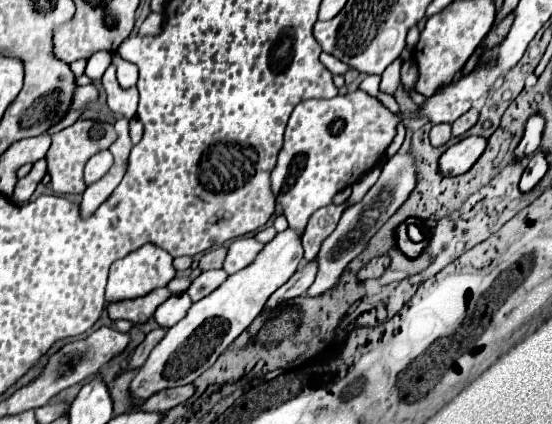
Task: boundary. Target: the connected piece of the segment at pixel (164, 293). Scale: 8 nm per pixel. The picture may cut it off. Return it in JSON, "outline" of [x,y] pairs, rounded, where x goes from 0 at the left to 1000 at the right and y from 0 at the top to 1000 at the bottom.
{"outline":[[[284,679],[277,689],[270,689],[259,703],[245,703],[245,708],[226,708],[226,712],[208,712],[197,717],[194,736],[197,750],[208,755],[234,755],[245,764],[263,764],[284,731],[284,722],[292,722],[303,703],[310,703],[313,693],[303,679]]]}

